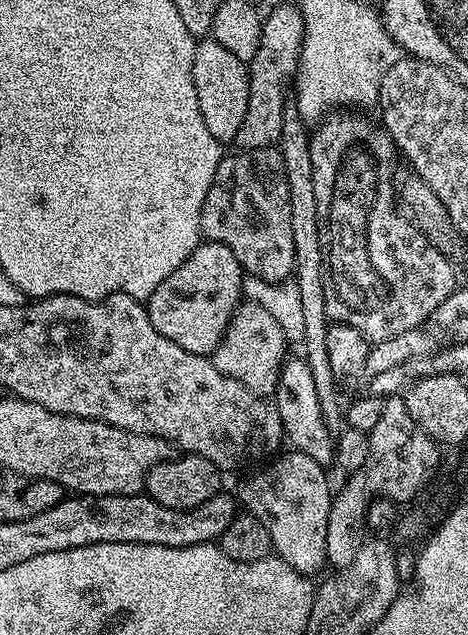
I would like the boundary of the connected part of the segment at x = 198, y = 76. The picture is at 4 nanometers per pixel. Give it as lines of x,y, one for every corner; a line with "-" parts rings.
211,37
204,38
198,42
195,55
192,56
192,81
195,83
196,98
199,99
200,113
207,131
211,132
219,143
232,142
247,111
247,97
250,95
248,66

